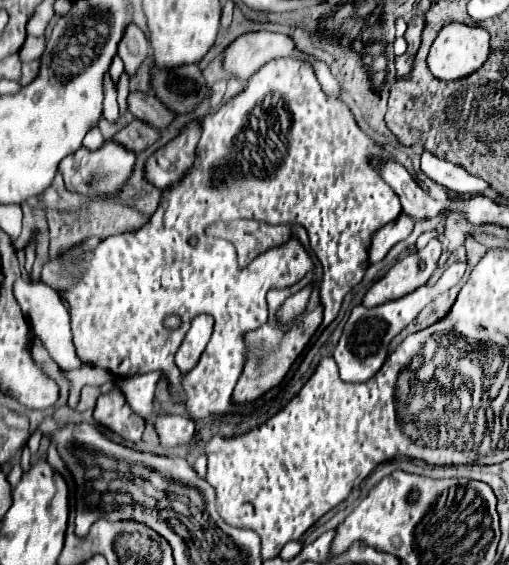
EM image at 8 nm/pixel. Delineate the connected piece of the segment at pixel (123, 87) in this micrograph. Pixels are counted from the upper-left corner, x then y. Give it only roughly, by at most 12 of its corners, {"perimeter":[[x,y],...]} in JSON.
{"perimeter":[[124,71],[117,86],[120,114],[128,109],[130,79]]}

